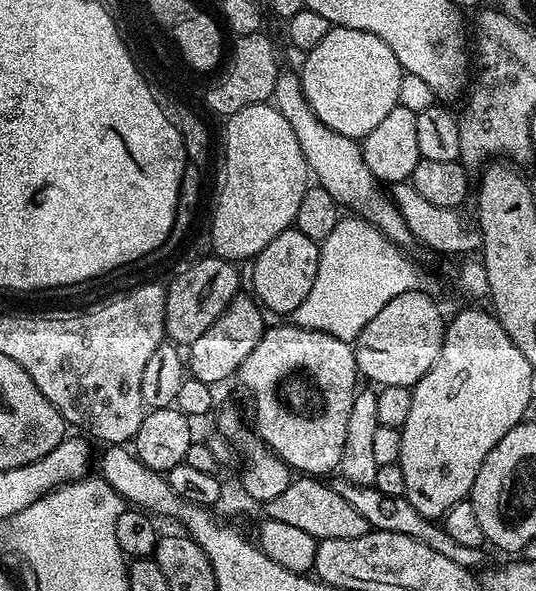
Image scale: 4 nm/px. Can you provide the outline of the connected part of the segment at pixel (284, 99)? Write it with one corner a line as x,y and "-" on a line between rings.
282,71
275,82
273,99
274,108
287,118
291,130
295,130
295,139
299,142
299,150
303,150
303,158
307,162
312,179
320,188
327,190
331,198
342,209
350,208
350,213
356,214
360,219
368,220
369,223
379,228
390,242
402,250
414,247
415,241
411,230
407,230
407,222
403,222
403,216
399,214
397,205
393,203
392,197
385,196
382,185
367,170
367,162
363,162
363,154
358,141
347,138
343,134
335,134
311,110
307,98
301,89
301,78
296,71

